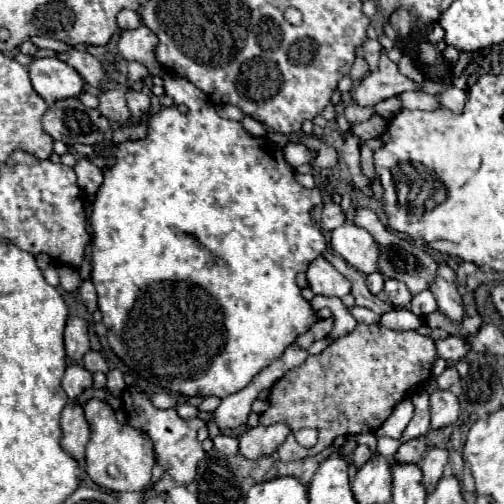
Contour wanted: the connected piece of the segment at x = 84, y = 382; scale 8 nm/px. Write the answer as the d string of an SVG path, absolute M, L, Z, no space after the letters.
M68 365L66 373L62 377L62 389L68 395L70 405L78 405L78 397L92 387L92 373L86 371L82 365Z

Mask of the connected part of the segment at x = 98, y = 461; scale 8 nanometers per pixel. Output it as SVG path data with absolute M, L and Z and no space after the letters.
M88 399L84 403L84 417L90 425L90 441L86 447L86 471L90 479L114 493L144 491L144 487L150 485L152 467L156 465L156 455L148 437L130 425L120 425L114 417L114 409L100 399Z

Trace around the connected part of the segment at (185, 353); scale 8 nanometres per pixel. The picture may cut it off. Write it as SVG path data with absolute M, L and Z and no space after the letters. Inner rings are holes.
M164 75L164 89L174 97L176 105L186 105L188 113L180 113L176 107L164 107L156 115L150 117L148 137L142 141L126 141L120 145L112 145L104 151L104 157L114 157L116 165L104 169L104 185L96 193L94 211L90 217L90 225L94 231L94 249L92 249L92 283L98 293L98 309L102 313L102 323L108 329L108 343L116 357L132 371L136 371L142 379L156 387L164 387L170 393L180 395L200 395L200 397L228 397L240 389L244 389L252 379L272 361L276 361L288 345L296 341L298 335L306 333L316 321L316 311L312 305L300 295L300 287L296 285L296 273L306 271L308 263L314 261L326 249L326 239L320 229L312 223L310 209L322 203L320 189L306 189L294 179L292 167L284 161L284 153L278 145L274 145L266 137L252 137L244 131L242 123L224 119L216 113L208 97L192 85L188 79L178 75ZM200 287L210 295L212 301L200 301Z

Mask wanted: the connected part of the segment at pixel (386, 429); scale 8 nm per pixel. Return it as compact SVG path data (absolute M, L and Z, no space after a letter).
M404 399L400 401L392 415L382 423L380 429L376 429L376 437L392 437L392 439L398 439L402 435L402 431L406 429L406 425L410 423L412 419L412 413L414 413L414 405L412 405L412 399Z

